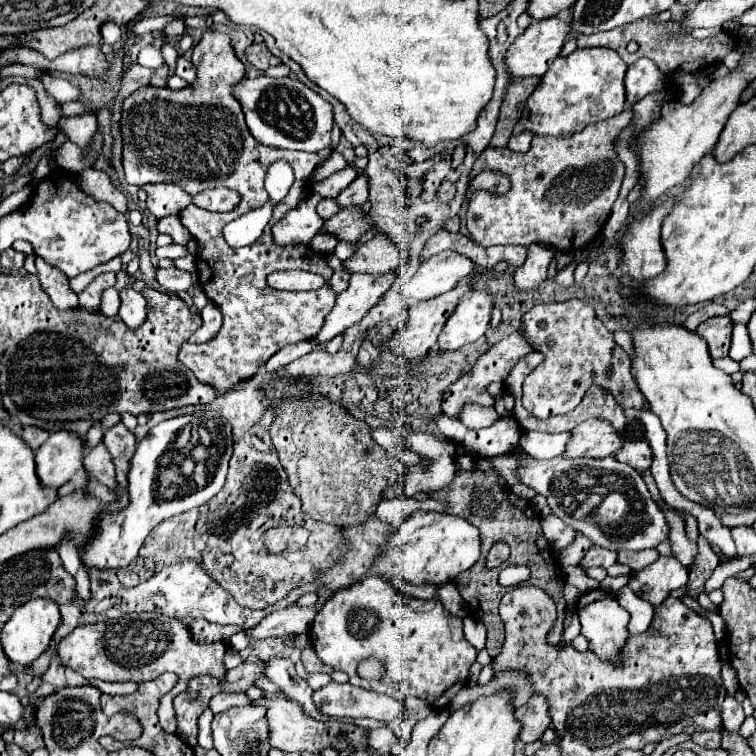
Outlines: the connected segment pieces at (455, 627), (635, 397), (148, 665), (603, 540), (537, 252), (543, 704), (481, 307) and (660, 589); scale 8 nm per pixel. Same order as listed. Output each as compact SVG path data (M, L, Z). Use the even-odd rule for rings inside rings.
M373 574L373 576L365 578L363 582L353 584L349 588L341 590L339 594L335 594L335 598L329 600L323 606L323 610L317 612L313 626L309 630L309 638L311 638L311 644L317 652L317 656L325 664L329 664L333 670L345 672L349 676L351 684L379 692L379 694L387 694L399 702L405 700L407 696L415 696L415 698L425 700L435 710L447 708L451 704L451 700L455 698L455 694L461 688L465 688L467 676L469 676L469 666L477 658L477 650L465 640L461 618L449 614L437 598L417 600L417 598L401 594L381 574ZM367 658L375 658L383 664L385 672L379 680L363 680L357 674L357 666Z
M583 300L537 304L523 316L523 334L531 346L545 354L545 360L523 382L523 408L535 418L549 418L571 412L583 398L589 384L607 388L623 408L649 410L631 374L627 352L615 344L613 334Z
M133 612L117 620L83 624L57 644L61 662L67 668L79 672L83 678L99 678L107 682L145 682L155 680L163 672L175 672L179 676L179 682L160 700L157 710L159 723L167 733L176 732L173 699L187 688L189 680L195 676L207 674L221 680L227 674L227 668L223 664L225 652L225 642L197 642L183 620L157 612Z
M521 450L513 452L513 456L517 460L519 482L533 488L537 494L543 494L551 506L551 512L559 516L565 524L575 528L577 532L591 538L593 544L609 548L609 550L617 550L617 552L619 550L645 550L645 548L655 548L659 542L667 538L667 518L657 508L657 504L651 500L641 474L635 468L617 462L613 456L575 458L575 460L555 456L551 460L535 460L533 456L527 456Z
M531 244L525 264L515 268L515 288L517 290L535 290L541 282L547 280L547 266L553 258L553 248L547 244Z
M533 694L531 700L515 712L515 716L523 724L523 732L519 734L519 738L523 742L535 742L535 740L539 740L543 736L543 732L551 724L547 698L539 696L539 694Z
M469 290L447 320L439 336L439 348L457 350L481 338L491 320L491 308L493 298L485 290Z
M659 556L657 562L631 576L631 590L655 606L661 604L671 590L683 588L687 584L687 576L689 572L679 564L679 560Z

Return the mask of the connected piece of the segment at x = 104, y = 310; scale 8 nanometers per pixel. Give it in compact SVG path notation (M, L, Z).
M115 288L103 290L99 312L105 316L117 316L117 308L119 308L119 292Z

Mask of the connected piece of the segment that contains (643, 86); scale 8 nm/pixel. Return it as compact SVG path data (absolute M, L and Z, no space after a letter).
M639 58L635 64L627 68L625 74L625 90L627 102L635 104L647 94L661 92L665 88L665 74L659 72L657 64L649 58Z

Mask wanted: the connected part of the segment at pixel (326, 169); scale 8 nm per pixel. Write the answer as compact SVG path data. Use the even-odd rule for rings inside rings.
M333 150L333 154L313 172L313 176L311 176L311 180L313 182L317 182L317 180L323 180L323 178L327 178L327 176L331 176L333 172L337 172L337 170L341 170L341 168L345 168L347 166L347 160L345 160L345 156L341 156L339 152L335 152Z

